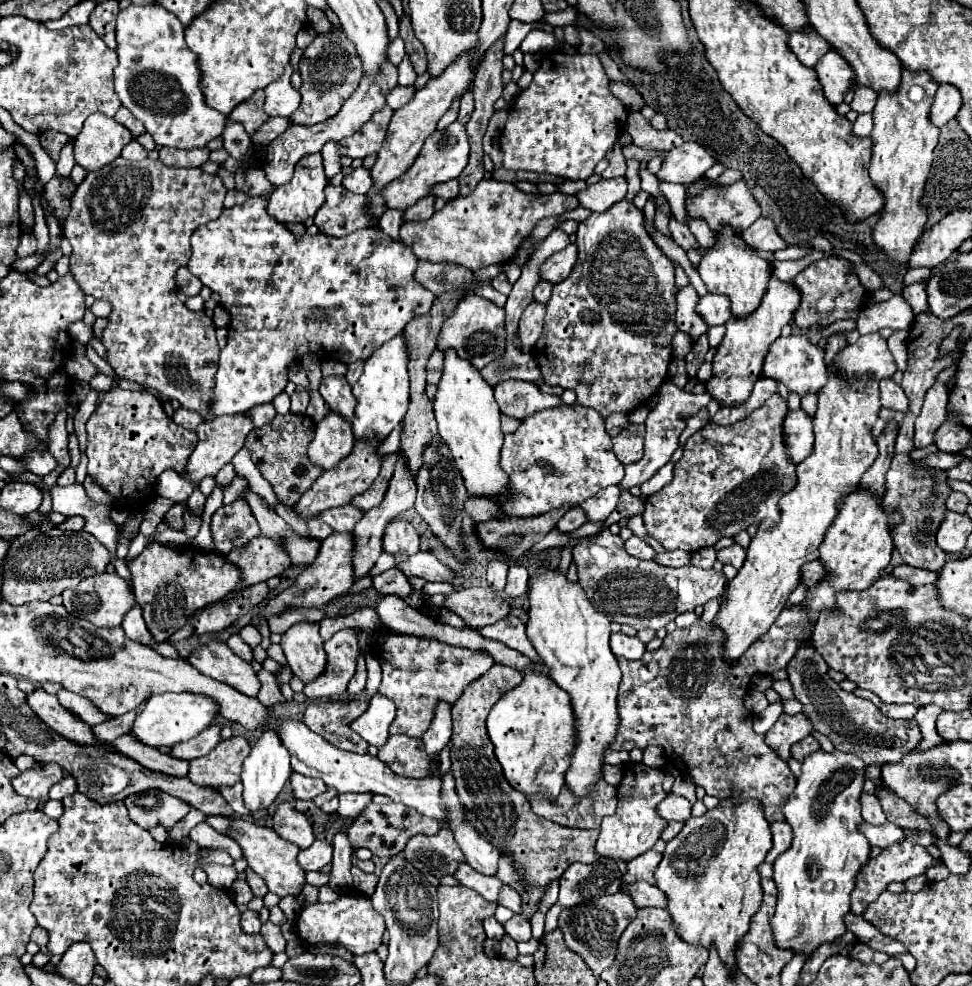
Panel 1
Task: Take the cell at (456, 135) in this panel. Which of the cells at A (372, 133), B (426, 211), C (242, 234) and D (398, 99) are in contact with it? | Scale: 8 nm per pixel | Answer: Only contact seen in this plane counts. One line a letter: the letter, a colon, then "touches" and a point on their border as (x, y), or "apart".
A: apart
B: touches (417, 202)
C: apart
D: apart

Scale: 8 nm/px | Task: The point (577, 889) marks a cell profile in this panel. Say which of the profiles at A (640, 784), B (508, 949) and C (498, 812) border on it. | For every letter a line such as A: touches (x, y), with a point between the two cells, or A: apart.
A: touches (609, 858)
B: apart
C: touches (578, 861)

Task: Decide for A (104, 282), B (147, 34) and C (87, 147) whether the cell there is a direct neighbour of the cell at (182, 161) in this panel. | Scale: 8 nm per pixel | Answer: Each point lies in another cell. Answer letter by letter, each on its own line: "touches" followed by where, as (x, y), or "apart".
A: touches (177, 166)
B: touches (183, 148)
C: apart

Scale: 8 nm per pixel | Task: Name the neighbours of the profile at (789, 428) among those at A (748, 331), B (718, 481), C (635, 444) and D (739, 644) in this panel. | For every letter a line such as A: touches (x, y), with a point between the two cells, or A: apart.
A: apart
B: touches (783, 441)
C: apart
D: touches (813, 443)

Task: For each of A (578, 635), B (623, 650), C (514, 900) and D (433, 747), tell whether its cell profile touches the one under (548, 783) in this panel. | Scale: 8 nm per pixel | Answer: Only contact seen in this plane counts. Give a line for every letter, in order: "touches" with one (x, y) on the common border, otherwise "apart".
A: touches (572, 712)
B: apart
C: apart
D: apart

